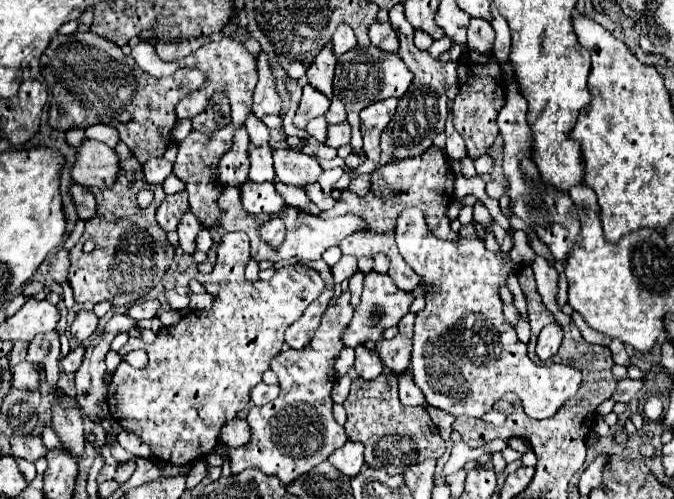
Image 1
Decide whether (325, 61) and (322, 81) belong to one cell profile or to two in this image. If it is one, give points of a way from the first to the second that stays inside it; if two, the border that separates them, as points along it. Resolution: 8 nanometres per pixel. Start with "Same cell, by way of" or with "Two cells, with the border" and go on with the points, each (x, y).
Same cell, by way of (322, 68)

